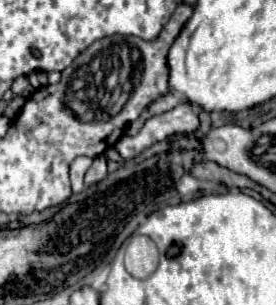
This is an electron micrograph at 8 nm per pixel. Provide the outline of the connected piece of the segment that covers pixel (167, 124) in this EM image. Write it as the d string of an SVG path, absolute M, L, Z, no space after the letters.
M183 101L175 109L147 119L137 135L121 137L115 149L121 153L121 157L131 159L161 139L169 139L177 133L193 133L197 127L199 127L199 119L195 105Z

